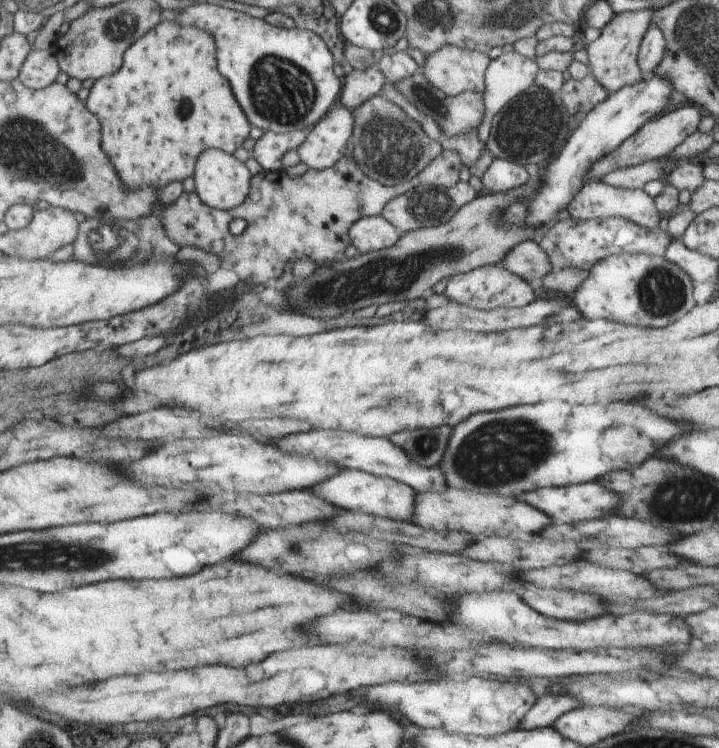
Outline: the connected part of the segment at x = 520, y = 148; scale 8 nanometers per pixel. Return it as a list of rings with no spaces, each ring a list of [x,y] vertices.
[[[534,83],[492,118],[490,136],[485,146],[495,158],[511,160],[522,166],[537,164],[542,168],[562,152],[572,132],[569,112],[559,95]]]

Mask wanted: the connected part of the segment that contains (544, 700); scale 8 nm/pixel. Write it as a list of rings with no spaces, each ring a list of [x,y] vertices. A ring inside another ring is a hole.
[[[556,691],[541,693],[536,704],[523,719],[520,729],[552,727],[563,714],[573,711],[578,706],[582,706],[582,704],[579,704],[579,700],[568,693]]]

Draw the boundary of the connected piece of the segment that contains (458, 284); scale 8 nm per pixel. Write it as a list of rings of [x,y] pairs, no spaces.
[[[486,265],[478,267],[467,273],[460,273],[449,278],[444,294],[450,301],[456,301],[461,305],[468,305],[475,309],[522,308],[534,300],[534,290],[528,286],[528,282],[506,267]]]

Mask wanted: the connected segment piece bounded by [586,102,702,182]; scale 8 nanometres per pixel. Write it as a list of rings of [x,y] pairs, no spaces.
[[[687,102],[677,106],[668,114],[663,114],[660,118],[654,118],[646,124],[645,128],[633,134],[620,148],[602,157],[587,172],[586,182],[594,179],[601,179],[613,170],[633,167],[655,159],[662,159],[670,156],[671,152],[688,136],[698,128],[701,120],[700,110],[692,103]]]

